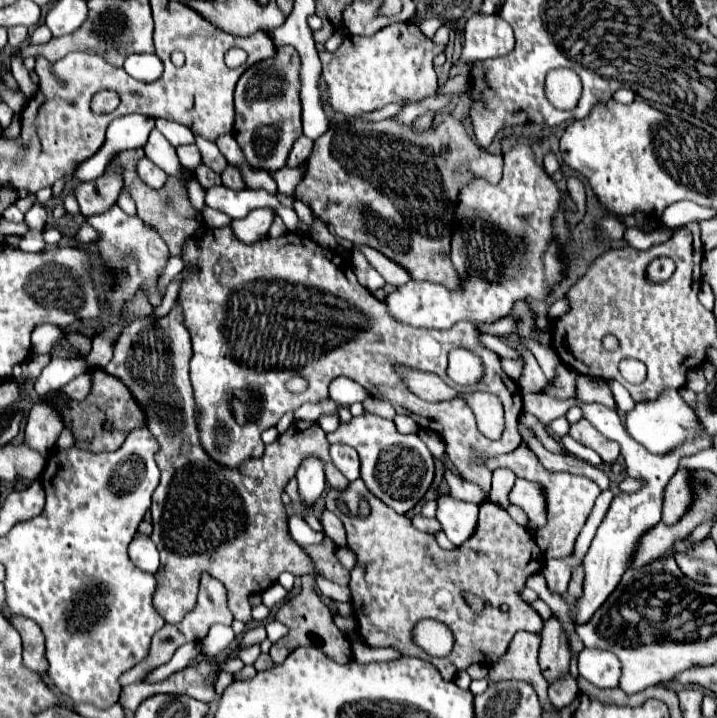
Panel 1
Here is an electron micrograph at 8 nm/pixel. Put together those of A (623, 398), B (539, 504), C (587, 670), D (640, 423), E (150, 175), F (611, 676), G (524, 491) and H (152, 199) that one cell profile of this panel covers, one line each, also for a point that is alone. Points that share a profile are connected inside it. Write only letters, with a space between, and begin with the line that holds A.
A
B G
C F
D
E
H

